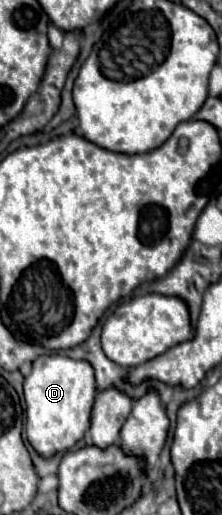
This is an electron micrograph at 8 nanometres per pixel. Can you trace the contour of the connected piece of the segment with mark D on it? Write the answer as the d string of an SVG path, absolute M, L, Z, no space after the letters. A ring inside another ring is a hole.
M45 354L33 360L29 376L25 376L27 402L27 440L41 456L53 456L75 446L89 428L89 416L97 394L93 368L87 360L73 360L59 354Z

